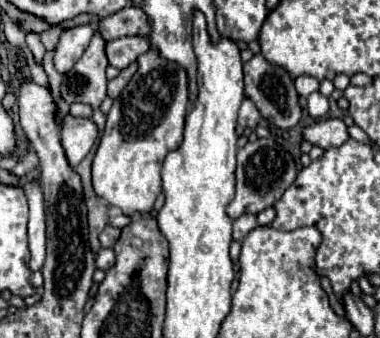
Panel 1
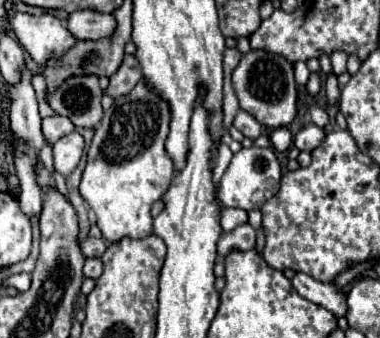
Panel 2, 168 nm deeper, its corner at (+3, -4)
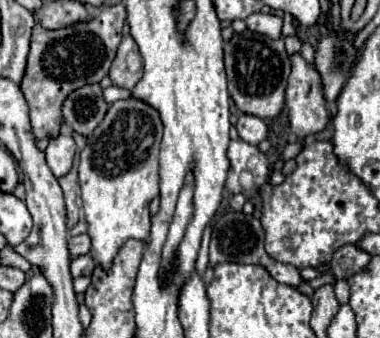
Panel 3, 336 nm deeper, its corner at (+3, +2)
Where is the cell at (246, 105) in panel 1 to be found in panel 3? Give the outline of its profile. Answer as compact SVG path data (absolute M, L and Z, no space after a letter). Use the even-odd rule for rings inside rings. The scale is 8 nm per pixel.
M246 113L238 115L236 129L238 129L240 139L246 143L252 143L252 145L258 145L262 139L266 139L266 133L268 133L266 123L260 117L246 115Z

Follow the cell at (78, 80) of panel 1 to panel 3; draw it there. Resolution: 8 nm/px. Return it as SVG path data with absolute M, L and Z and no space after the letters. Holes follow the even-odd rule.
M98 83L84 85L76 91L72 91L64 105L62 105L62 117L64 121L82 135L90 135L96 125L104 119L104 113L108 111L108 103L102 97L102 87Z

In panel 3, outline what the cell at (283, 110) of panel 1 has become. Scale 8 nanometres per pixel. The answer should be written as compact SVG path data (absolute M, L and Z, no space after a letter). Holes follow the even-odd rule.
M252 31L234 33L224 45L224 63L228 75L228 91L236 101L238 111L262 119L276 117L284 107L284 93L290 73L290 57L284 49L284 39L270 39Z

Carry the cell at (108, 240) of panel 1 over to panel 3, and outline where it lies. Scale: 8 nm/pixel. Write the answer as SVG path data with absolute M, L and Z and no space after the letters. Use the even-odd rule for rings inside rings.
M86 233L72 237L72 239L68 241L68 249L70 249L70 253L72 253L74 257L90 253L90 237L88 237Z

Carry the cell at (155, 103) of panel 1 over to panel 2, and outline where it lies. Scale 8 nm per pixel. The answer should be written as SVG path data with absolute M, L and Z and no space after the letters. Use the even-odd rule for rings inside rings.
M144 81L128 95L118 97L96 125L80 181L80 195L96 213L96 225L108 243L116 243L124 237L146 239L152 235L150 207L166 193L174 175L172 159L164 149L168 125L168 103L150 91Z

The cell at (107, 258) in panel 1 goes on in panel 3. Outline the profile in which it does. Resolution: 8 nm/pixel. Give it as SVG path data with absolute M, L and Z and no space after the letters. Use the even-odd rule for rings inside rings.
M88 253L88 255L76 257L76 259L72 261L72 265L70 265L70 271L72 271L72 277L80 277L80 275L92 275L94 267L96 267L96 261L94 261L94 257Z

